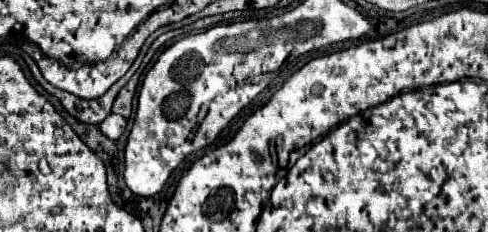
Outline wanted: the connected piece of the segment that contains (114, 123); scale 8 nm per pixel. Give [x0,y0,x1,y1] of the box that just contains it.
[99,114,127,140]

